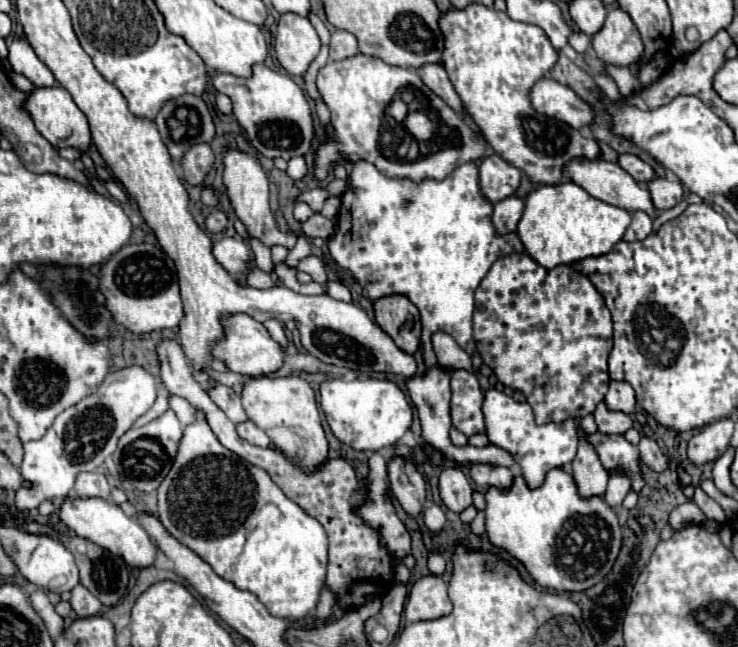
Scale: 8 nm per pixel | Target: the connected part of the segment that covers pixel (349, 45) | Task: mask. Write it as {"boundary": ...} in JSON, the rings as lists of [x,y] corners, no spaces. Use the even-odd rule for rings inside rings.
{"boundary":[[[334,31],[330,41],[330,59],[342,61],[348,57],[354,57],[358,53],[358,41],[348,31]]]}

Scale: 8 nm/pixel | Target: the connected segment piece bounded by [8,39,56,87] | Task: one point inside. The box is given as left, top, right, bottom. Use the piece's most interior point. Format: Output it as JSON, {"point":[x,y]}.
{"point":[22,58]}

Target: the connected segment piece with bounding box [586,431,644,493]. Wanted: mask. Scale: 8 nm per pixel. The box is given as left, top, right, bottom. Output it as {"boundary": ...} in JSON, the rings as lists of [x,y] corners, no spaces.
{"boundary":[[[586,433],[586,441],[596,449],[602,465],[608,473],[624,473],[632,481],[632,491],[640,493],[644,487],[642,469],[640,469],[640,451],[636,445],[628,443],[624,435],[606,435],[606,433]]]}

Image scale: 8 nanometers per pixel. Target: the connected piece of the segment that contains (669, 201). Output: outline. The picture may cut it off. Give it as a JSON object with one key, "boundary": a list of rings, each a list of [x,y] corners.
{"boundary":[[[656,177],[656,179],[652,179],[646,187],[650,189],[654,207],[656,207],[658,211],[664,211],[664,209],[674,207],[674,205],[680,203],[682,197],[684,197],[684,189],[682,189],[682,183],[680,183],[680,181],[668,181],[668,179]]]}

